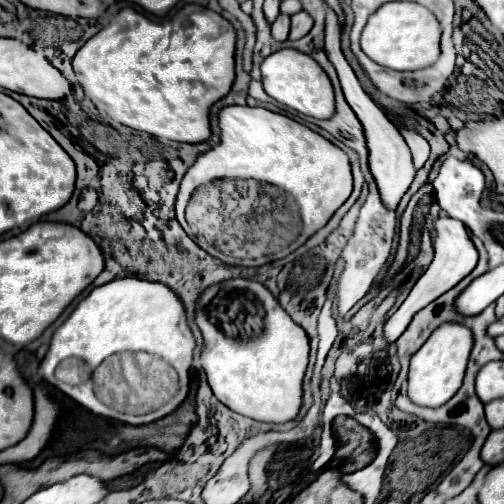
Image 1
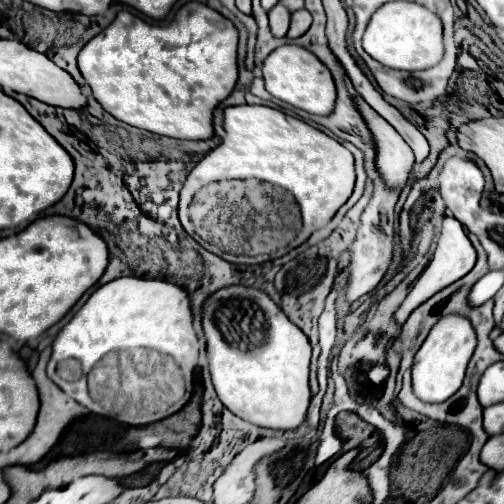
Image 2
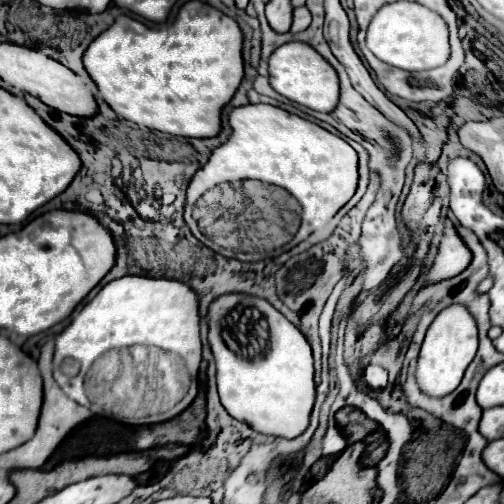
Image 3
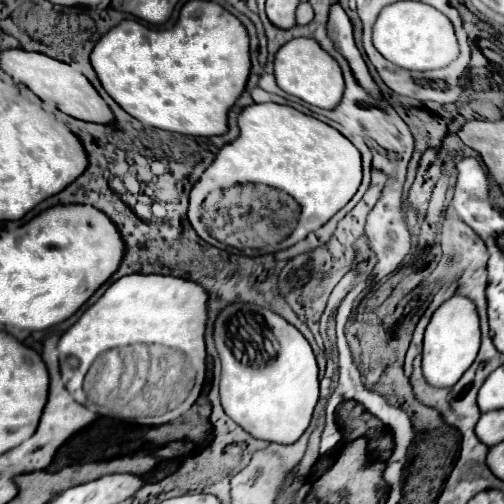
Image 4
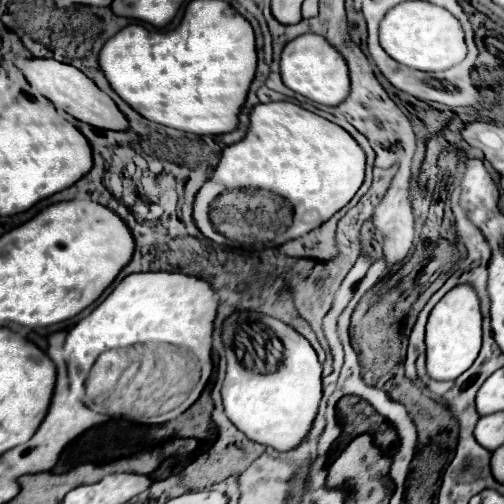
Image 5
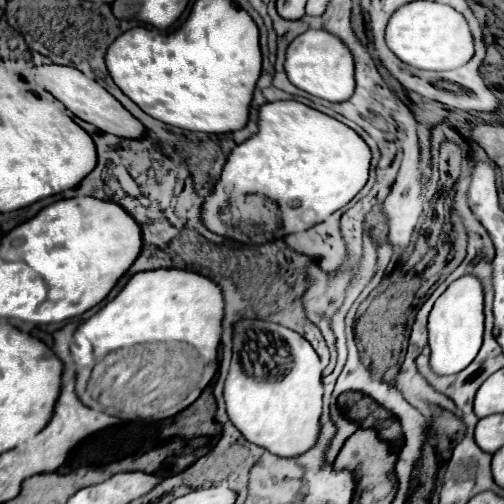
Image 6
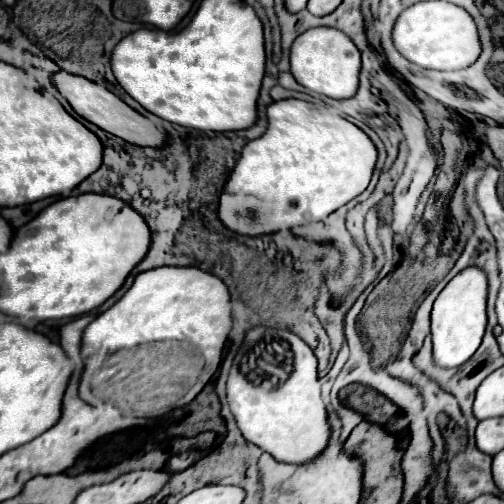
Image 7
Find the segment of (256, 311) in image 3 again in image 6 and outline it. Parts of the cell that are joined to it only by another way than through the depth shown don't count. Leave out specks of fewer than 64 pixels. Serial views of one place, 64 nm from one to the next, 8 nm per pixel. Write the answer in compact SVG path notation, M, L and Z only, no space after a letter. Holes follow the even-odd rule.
M266 320L234 324L234 354L224 384L230 422L252 444L276 456L298 456L316 444L322 412L322 364L306 338Z

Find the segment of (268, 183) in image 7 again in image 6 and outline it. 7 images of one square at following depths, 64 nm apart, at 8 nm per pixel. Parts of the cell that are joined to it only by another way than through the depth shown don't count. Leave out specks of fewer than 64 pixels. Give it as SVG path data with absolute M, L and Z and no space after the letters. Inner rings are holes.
M286 100L286 102L268 102L260 106L258 110L258 132L252 134L246 142L238 144L226 158L226 164L222 168L220 180L212 188L212 192L206 196L202 204L202 218L212 216L220 210L220 206L228 198L236 198L242 194L258 192L274 198L280 206L280 214L284 220L284 226L280 232L274 234L286 236L296 234L302 230L308 230L320 222L324 222L330 214L346 206L366 184L368 180L368 168L370 168L370 148L364 144L364 140L346 124L338 122L336 118L330 118L302 102Z

